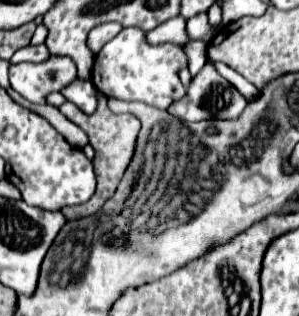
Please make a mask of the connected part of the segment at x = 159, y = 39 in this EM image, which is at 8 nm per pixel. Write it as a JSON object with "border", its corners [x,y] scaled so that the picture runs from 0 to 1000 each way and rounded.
{"border":[[[582,54],[569,66],[548,66],[542,79],[528,79],[522,92],[508,92],[502,104],[488,104],[488,123],[508,142],[535,142],[535,136],[615,142],[635,123],[629,104],[622,104],[615,73],[622,73],[615,54]]]}

